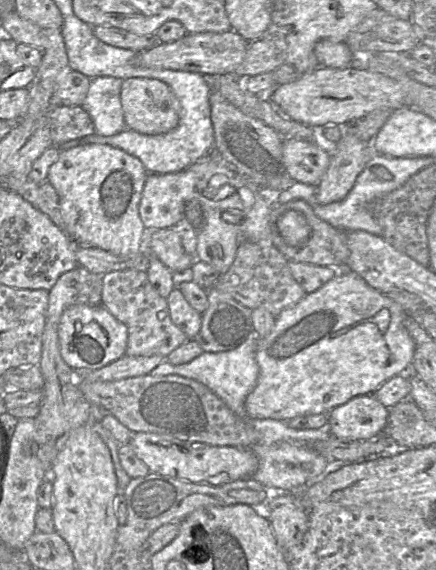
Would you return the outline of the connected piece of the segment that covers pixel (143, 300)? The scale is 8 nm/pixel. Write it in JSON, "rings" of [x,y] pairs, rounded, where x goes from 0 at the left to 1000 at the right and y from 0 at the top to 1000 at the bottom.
{"rings":[[[319,474],[257,475],[234,482],[232,533],[294,577],[287,623],[383,626],[422,604],[431,591],[392,561],[385,530],[346,500],[337,477]]]}

